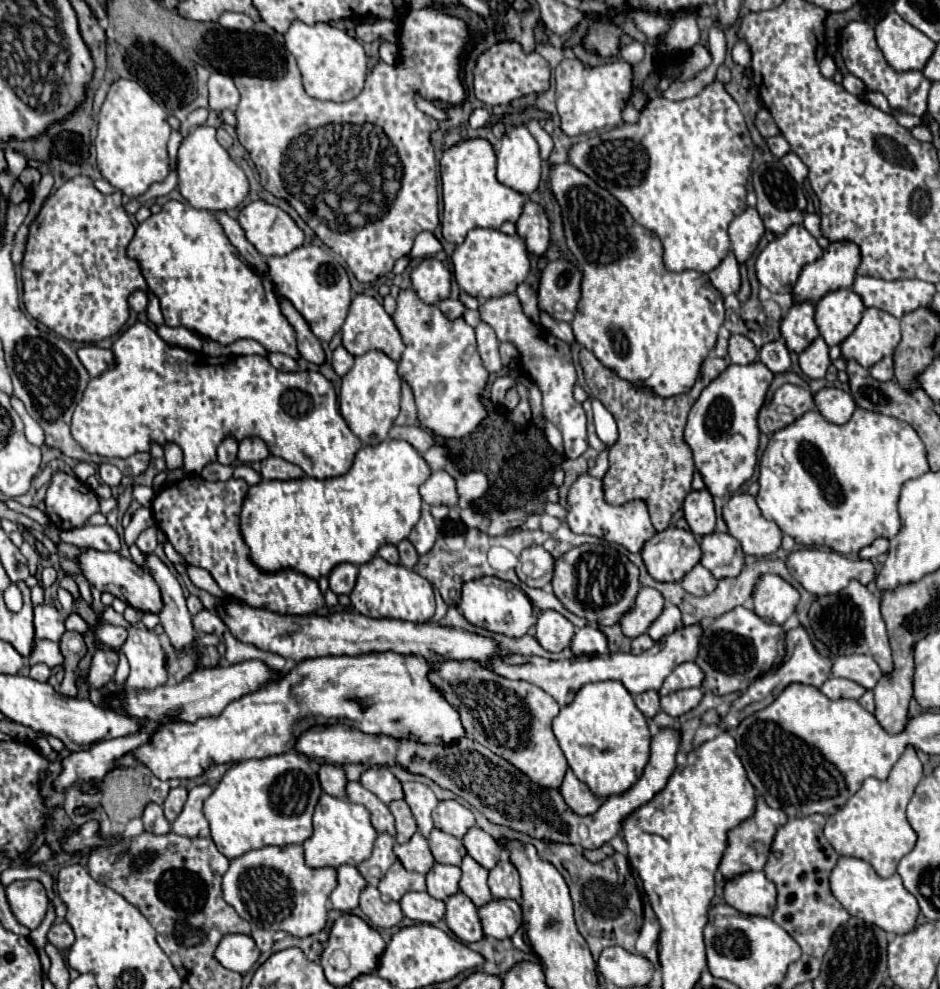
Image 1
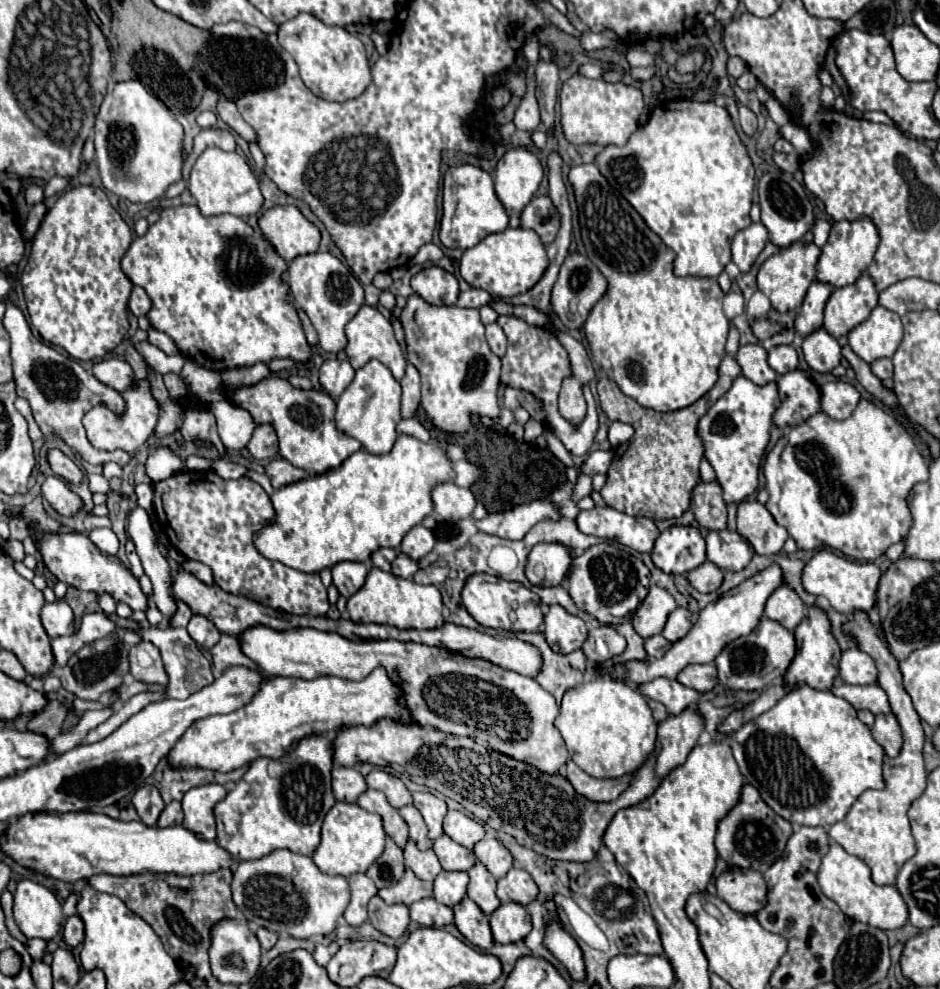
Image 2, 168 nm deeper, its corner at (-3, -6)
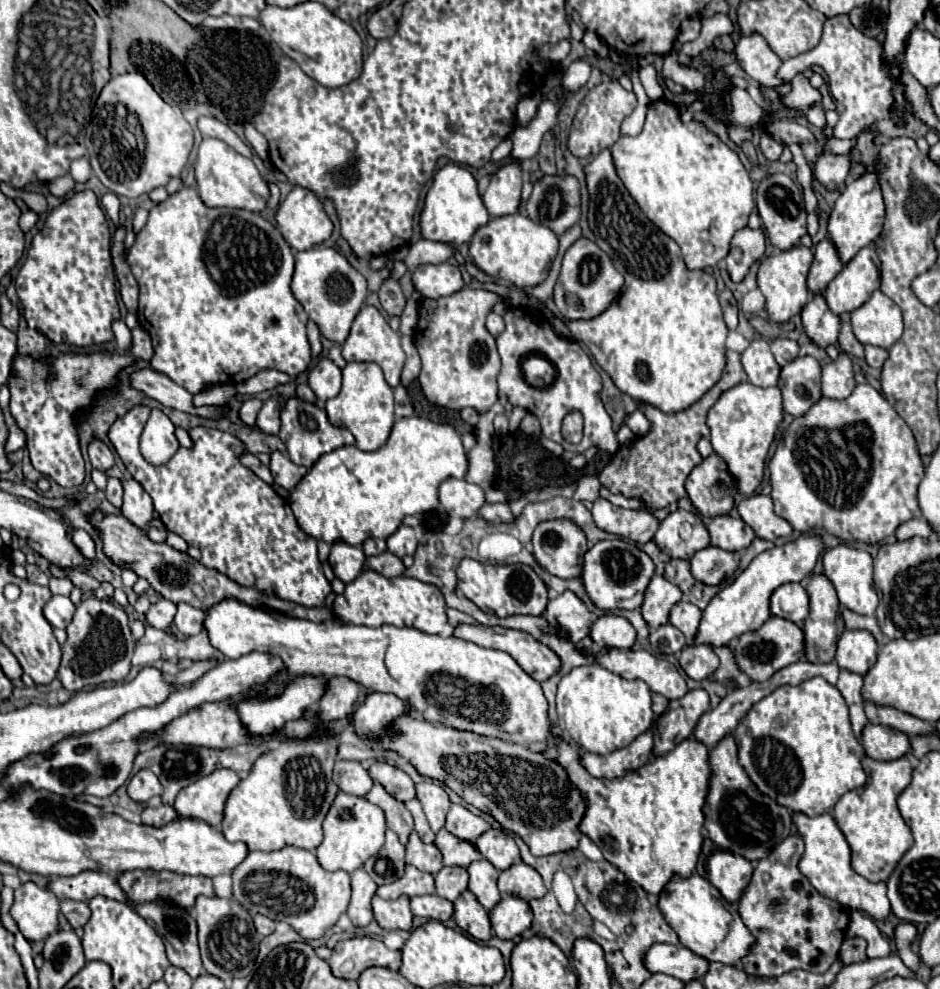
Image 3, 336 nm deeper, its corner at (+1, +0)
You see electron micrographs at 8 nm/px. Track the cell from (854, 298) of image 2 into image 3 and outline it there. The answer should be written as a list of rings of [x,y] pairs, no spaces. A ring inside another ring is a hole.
[[[874,246],[862,248],[828,284],[824,296],[832,312],[852,312],[860,308],[874,290],[880,288],[880,260]]]

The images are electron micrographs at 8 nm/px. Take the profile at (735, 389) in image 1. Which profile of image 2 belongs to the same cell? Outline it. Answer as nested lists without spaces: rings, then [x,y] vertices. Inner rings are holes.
[[[738,376],[732,388],[718,398],[698,422],[698,434],[704,444],[704,456],[716,472],[716,482],[722,486],[724,502],[742,502],[758,488],[760,462],[770,440],[772,414],[778,408],[780,398],[776,382],[764,386],[754,384],[746,376]]]

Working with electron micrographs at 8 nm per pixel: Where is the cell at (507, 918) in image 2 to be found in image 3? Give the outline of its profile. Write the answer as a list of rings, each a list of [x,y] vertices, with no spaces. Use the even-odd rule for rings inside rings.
[[[516,896],[502,898],[492,910],[490,910],[490,922],[498,938],[510,940],[532,926],[532,910],[530,904]]]

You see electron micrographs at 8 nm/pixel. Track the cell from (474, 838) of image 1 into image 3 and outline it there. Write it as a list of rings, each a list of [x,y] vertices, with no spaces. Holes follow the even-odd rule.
[[[488,830],[484,832],[476,842],[476,848],[480,854],[492,862],[498,870],[506,870],[514,864],[516,858],[520,858],[520,850],[510,834],[504,830]]]

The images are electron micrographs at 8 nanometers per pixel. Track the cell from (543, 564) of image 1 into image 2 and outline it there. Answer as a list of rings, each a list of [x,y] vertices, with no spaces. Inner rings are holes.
[[[536,544],[528,554],[526,578],[534,586],[560,586],[572,564],[568,548],[562,544]]]

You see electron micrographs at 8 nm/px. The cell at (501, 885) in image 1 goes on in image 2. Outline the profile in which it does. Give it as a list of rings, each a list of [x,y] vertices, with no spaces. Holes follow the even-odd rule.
[[[510,868],[506,876],[498,880],[496,896],[500,902],[516,902],[516,904],[530,904],[538,894],[538,886],[532,882],[526,870]]]

